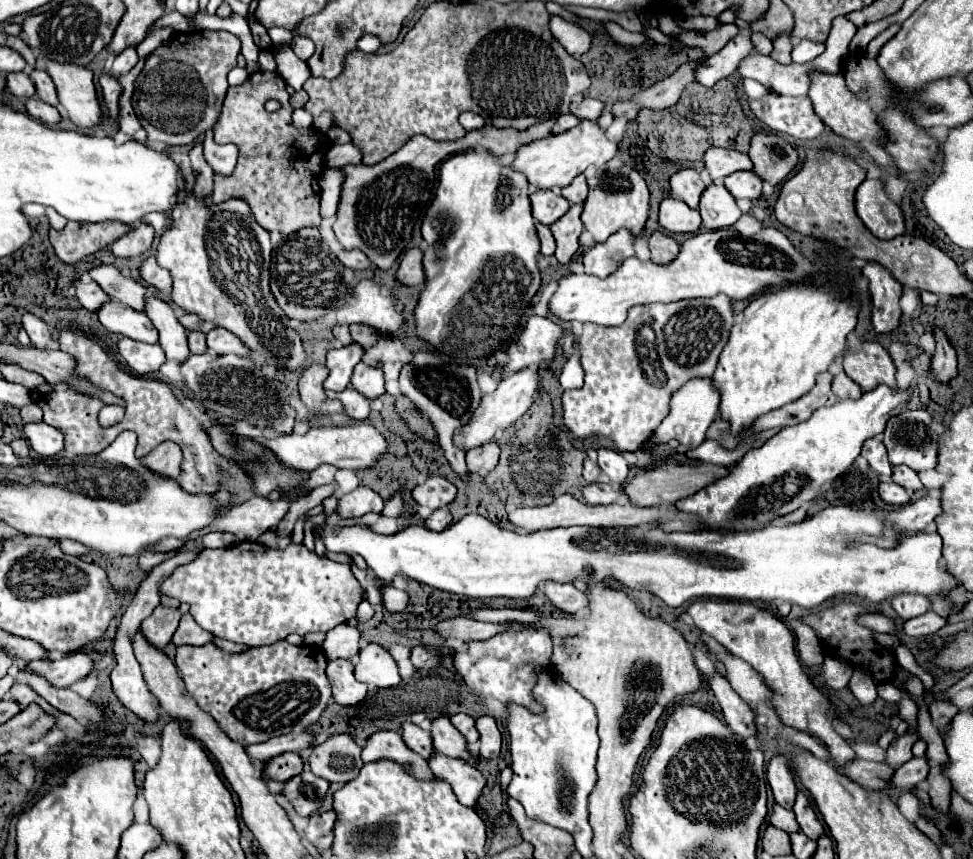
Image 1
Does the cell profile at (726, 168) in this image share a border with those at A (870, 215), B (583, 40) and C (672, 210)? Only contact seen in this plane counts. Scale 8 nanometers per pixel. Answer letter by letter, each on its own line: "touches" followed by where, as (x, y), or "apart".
A: apart
B: apart
C: apart

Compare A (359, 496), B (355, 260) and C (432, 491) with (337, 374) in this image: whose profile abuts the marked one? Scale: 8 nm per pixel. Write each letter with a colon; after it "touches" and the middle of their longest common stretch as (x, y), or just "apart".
A: apart
B: apart
C: apart

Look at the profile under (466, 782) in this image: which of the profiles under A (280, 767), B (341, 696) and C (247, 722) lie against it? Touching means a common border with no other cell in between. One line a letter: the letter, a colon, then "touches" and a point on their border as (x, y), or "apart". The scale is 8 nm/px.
A: apart
B: apart
C: apart

